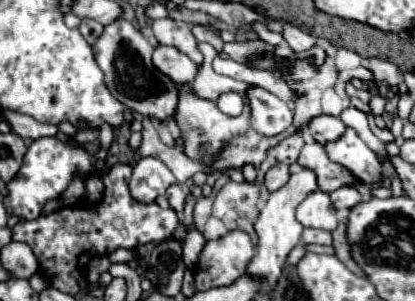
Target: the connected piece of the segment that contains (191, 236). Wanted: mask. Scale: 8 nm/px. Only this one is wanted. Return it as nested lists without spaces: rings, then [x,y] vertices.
[[[191,224],[189,232],[187,232],[185,240],[183,240],[183,262],[185,262],[187,268],[195,266],[195,262],[199,258],[199,252],[203,250],[203,246],[205,246],[203,234],[195,228],[195,224]]]

